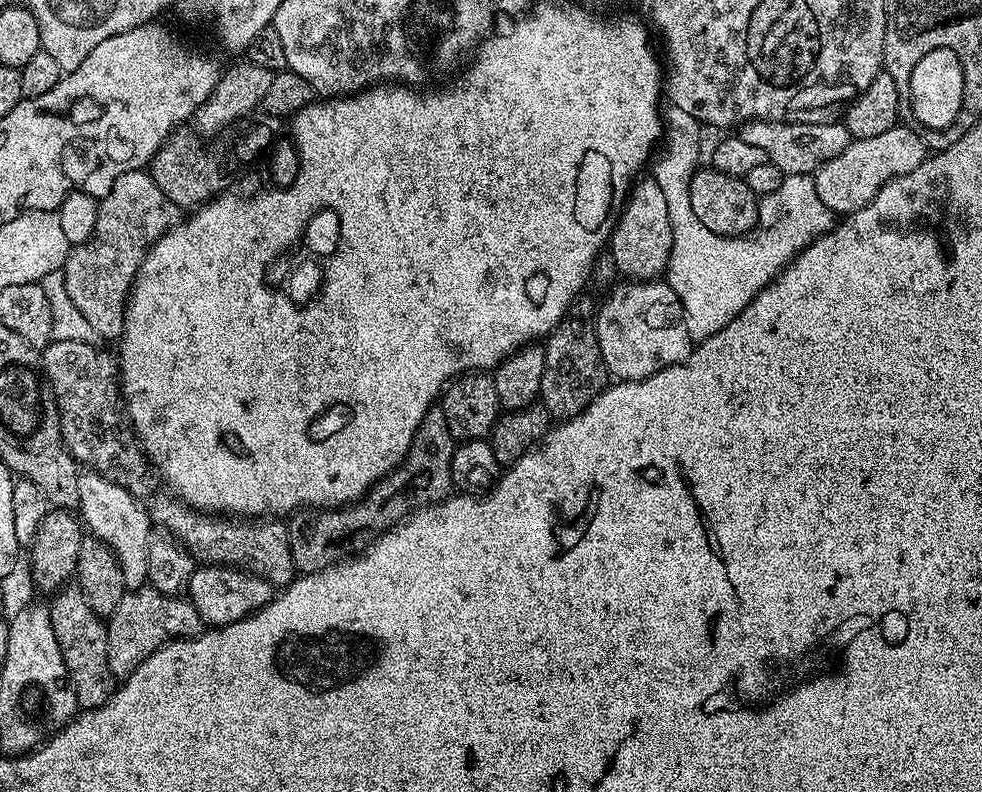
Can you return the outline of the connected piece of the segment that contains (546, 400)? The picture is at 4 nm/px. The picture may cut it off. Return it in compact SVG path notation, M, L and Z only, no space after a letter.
M568 318L560 323L543 345L546 370L542 370L539 399L549 417L560 422L585 412L610 384L608 367L605 366L600 347L596 344L595 327L591 323L579 324L572 319Z

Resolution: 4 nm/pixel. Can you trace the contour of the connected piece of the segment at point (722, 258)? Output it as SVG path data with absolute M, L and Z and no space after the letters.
M669 107L667 111L664 153L654 172L658 190L662 190L666 198L666 210L670 210L672 227L672 254L666 281L672 287L671 295L684 309L684 325L693 341L699 342L734 322L734 318L746 310L748 303L804 249L818 237L832 231L834 213L824 205L822 198L818 198L816 181L811 175L785 175L782 186L778 186L774 194L760 197L760 217L747 236L719 236L706 230L706 226L694 218L694 210L690 206L690 182L701 163L702 125L681 108Z

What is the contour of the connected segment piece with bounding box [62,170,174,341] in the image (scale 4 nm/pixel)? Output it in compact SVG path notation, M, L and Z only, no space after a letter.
M144 170L123 172L96 206L94 234L84 244L69 251L62 269L66 290L94 326L99 337L115 341L124 335L124 310L128 293L140 272L144 255L172 227L174 206Z

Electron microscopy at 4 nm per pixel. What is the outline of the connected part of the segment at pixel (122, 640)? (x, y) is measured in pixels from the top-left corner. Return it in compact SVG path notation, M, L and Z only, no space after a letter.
M145 586L125 591L118 610L107 617L108 625L108 665L113 677L126 678L150 654L157 652L171 640L198 636L205 631L204 620L194 610L191 600L183 595L168 595L158 589Z

